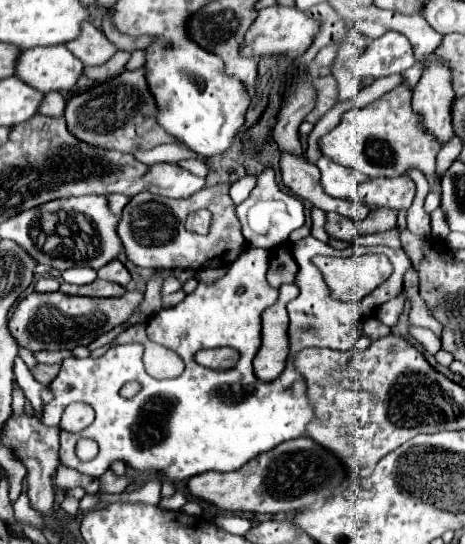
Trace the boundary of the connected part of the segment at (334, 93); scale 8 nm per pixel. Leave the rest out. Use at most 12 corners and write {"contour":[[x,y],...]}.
{"contour":[[332,74],[316,78],[318,100],[304,118],[316,124],[338,104],[338,82]]}

